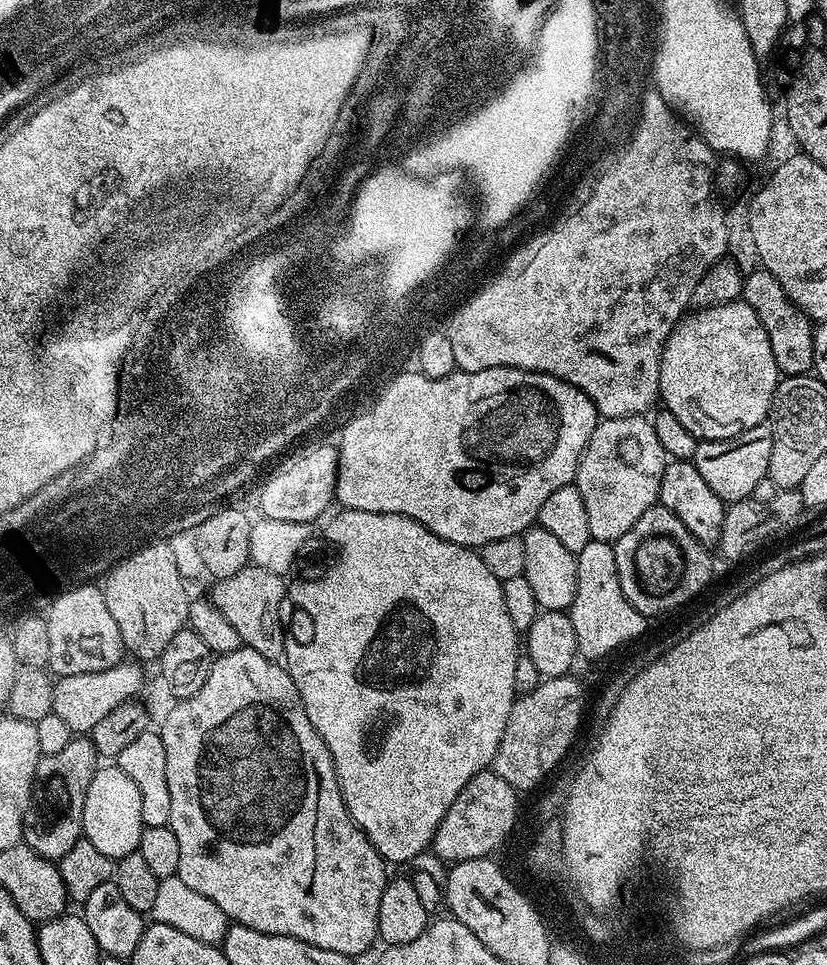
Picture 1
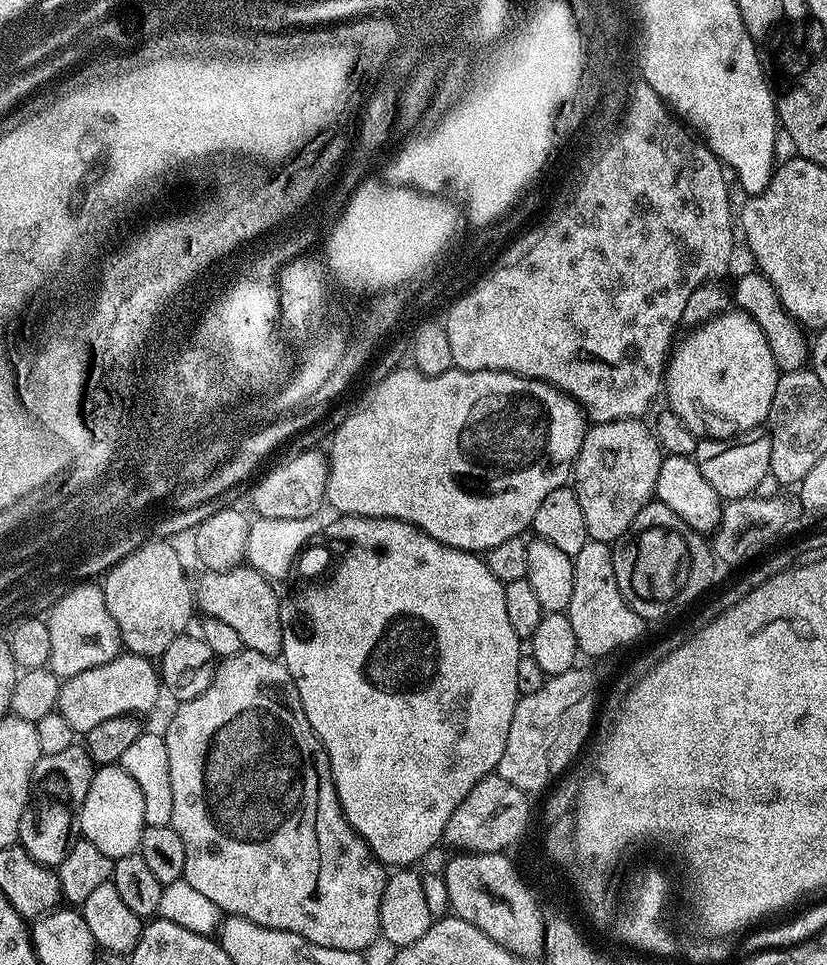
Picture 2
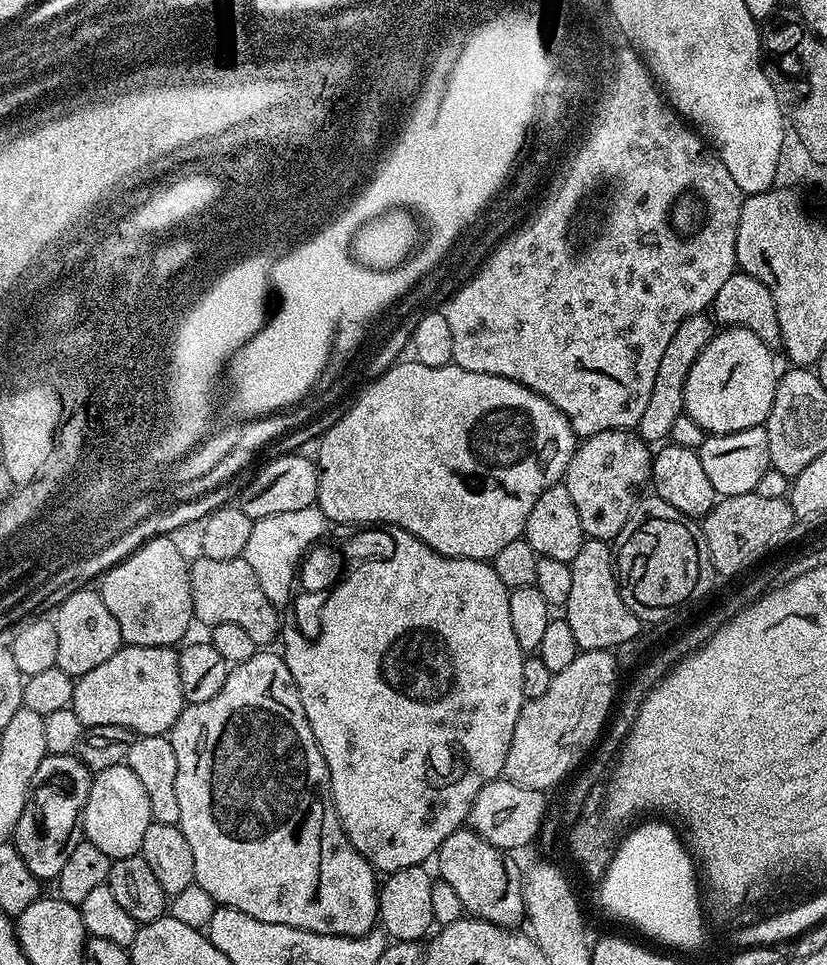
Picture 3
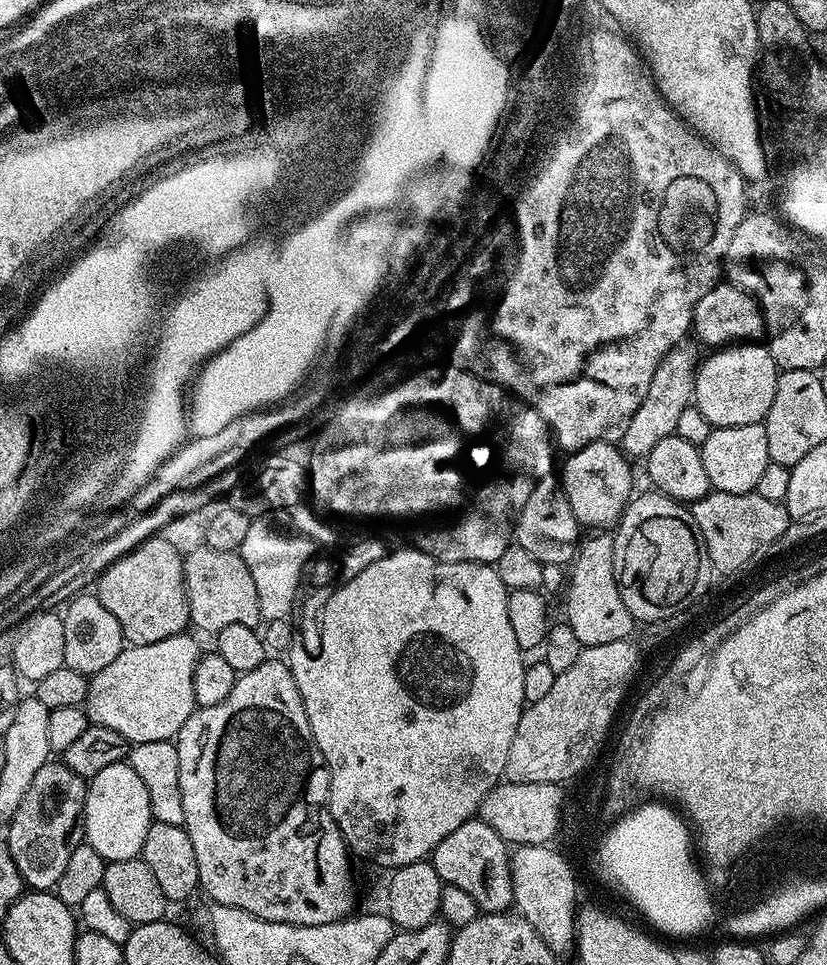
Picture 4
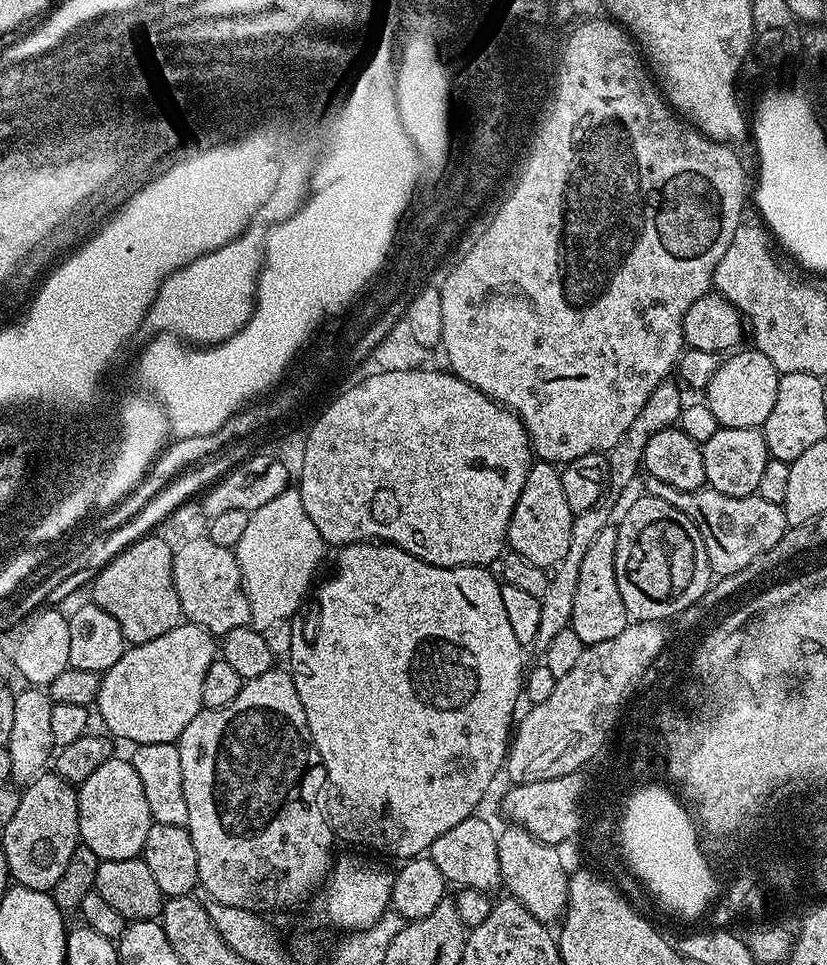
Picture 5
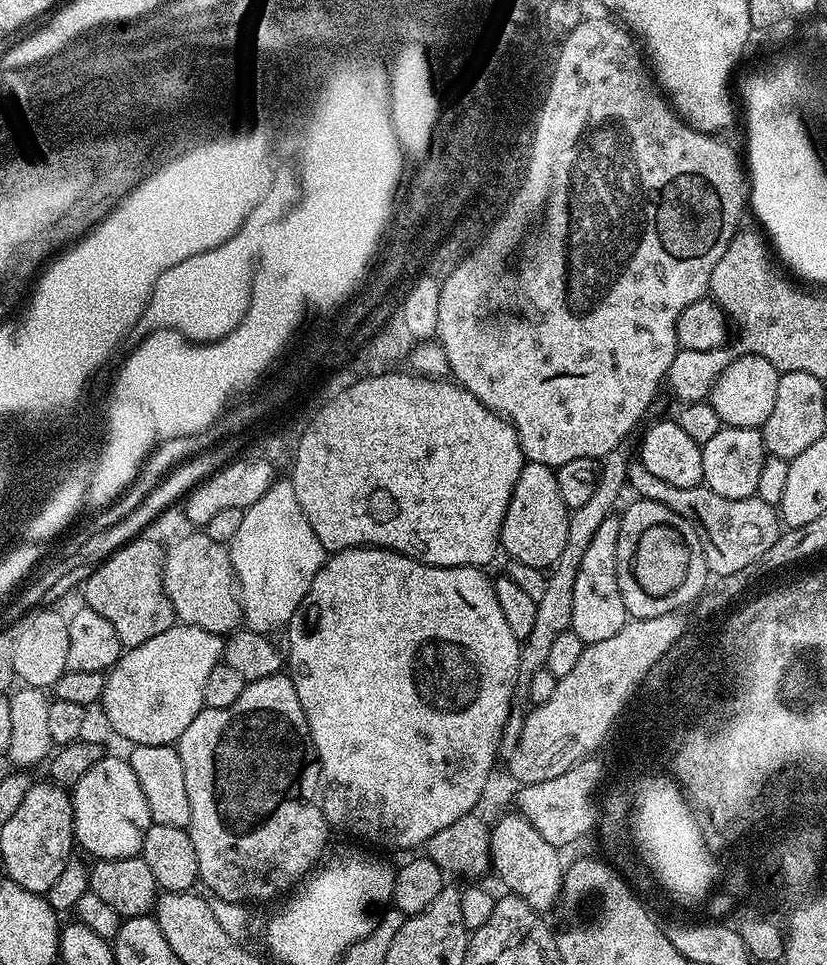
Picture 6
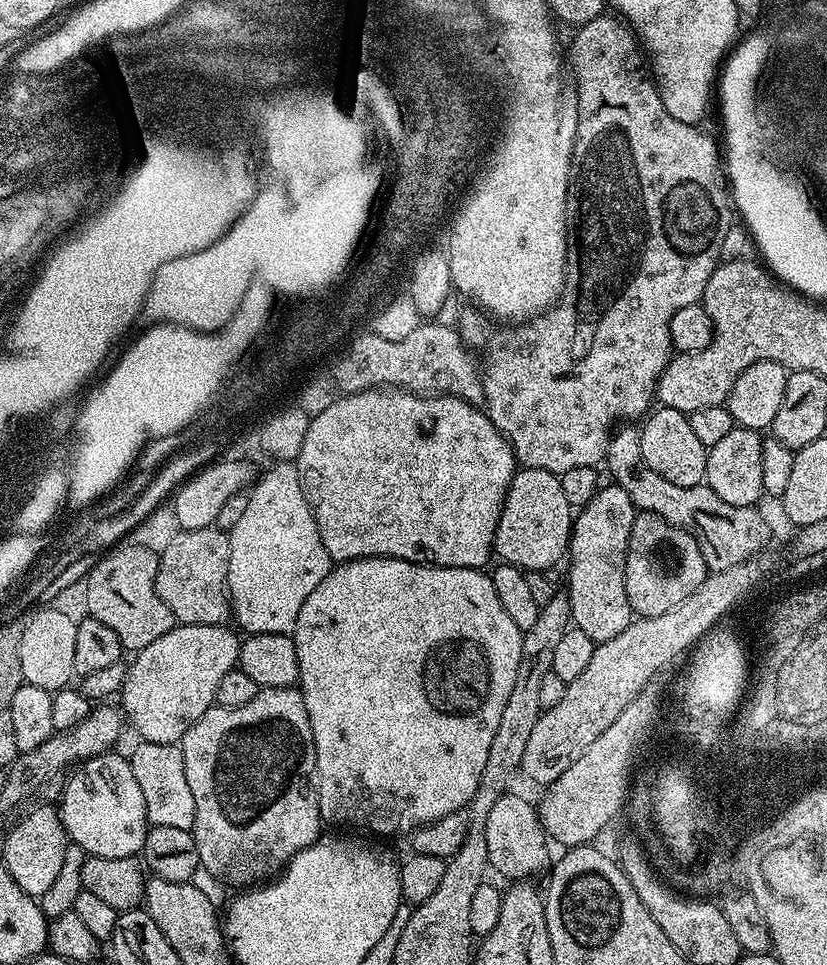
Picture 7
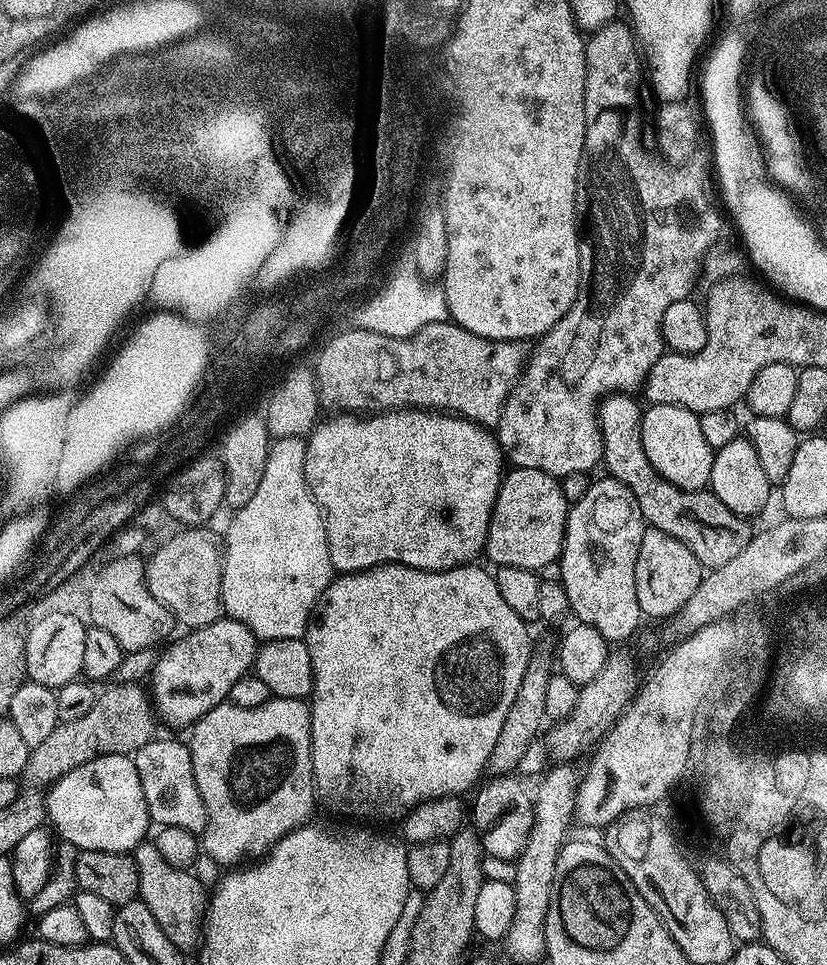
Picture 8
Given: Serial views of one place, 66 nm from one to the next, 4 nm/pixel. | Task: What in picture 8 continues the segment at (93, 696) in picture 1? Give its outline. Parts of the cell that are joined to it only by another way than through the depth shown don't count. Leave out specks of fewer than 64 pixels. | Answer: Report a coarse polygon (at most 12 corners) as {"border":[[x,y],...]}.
{"border":[[221,618],[156,657],[150,700],[174,727],[225,703],[256,635]]}

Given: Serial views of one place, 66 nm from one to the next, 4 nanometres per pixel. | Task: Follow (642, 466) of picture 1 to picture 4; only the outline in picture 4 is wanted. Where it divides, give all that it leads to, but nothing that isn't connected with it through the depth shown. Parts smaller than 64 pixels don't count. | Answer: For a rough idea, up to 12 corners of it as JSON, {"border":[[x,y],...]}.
{"border":[[607,440],[559,469],[584,530],[611,529],[634,495],[633,461]]}

